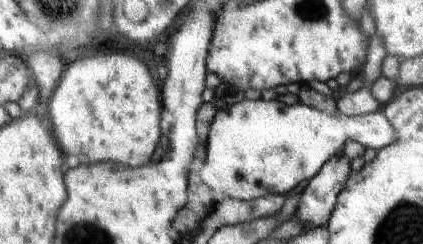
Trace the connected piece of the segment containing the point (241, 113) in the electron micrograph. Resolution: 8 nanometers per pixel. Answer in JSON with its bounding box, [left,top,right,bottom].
[199,96,397,204]

